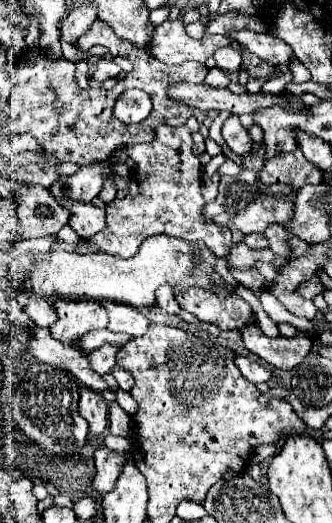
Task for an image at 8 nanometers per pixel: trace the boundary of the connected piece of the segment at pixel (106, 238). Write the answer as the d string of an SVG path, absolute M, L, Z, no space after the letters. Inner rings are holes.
M162 125L156 129L156 139L152 143L138 143L134 149L136 173L132 175L128 195L108 203L104 231L80 239L80 243L128 259L138 251L146 237L162 233L186 241L202 241L214 253L224 257L232 245L232 233L226 233L218 225L206 225L200 217L200 209L206 203L200 193L202 165L192 153L192 135L188 127L182 125L170 129L168 125Z

